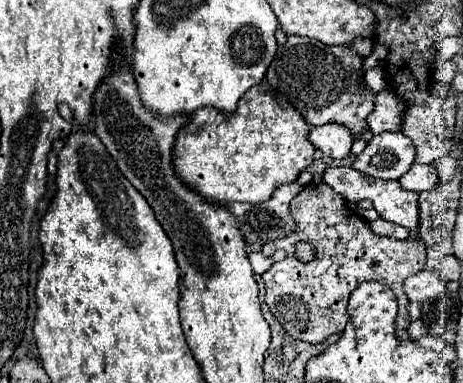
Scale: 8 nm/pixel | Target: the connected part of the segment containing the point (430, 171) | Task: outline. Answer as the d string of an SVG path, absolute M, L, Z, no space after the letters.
M414 162L410 166L410 170L398 182L406 190L424 192L424 190L430 190L438 182L438 174L436 174L436 168L432 164L418 164L418 162Z

